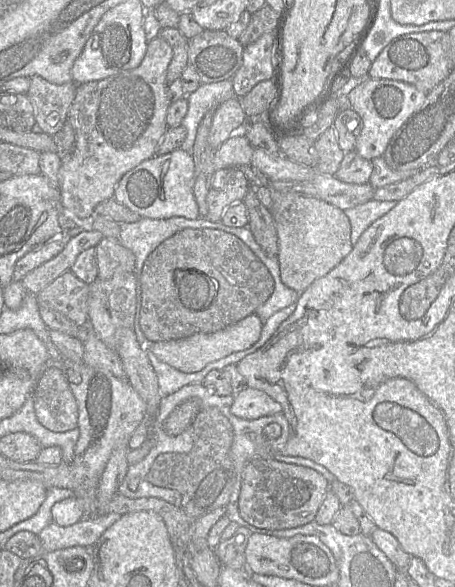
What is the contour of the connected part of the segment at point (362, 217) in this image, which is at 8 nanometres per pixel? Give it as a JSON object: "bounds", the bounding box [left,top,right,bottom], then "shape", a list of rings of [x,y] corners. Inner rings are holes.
{"bounds":[343,199,397,245],"shape":[[[371,199],[366,203],[343,210],[351,225],[350,241],[355,245],[361,234],[378,218],[390,211],[397,201],[377,201]]]}

